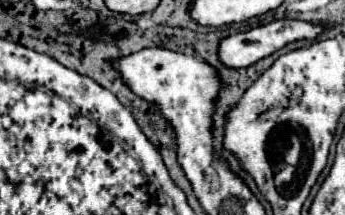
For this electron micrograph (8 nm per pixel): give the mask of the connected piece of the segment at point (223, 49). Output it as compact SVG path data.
M274 20L266 26L258 26L258 28L252 28L248 32L238 32L234 36L228 36L220 42L218 46L218 58L224 66L228 68L246 68L254 62L258 62L260 58L264 56L270 56L274 54L276 50L280 50L282 46L286 46L288 42L294 42L294 40L314 40L322 34L322 26L320 24L310 24L310 22L300 22L300 20Z

